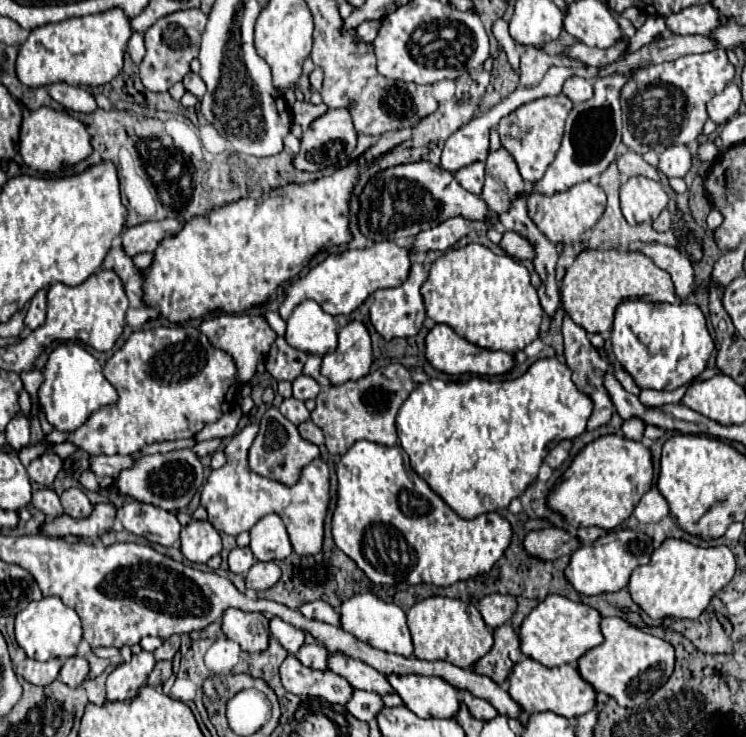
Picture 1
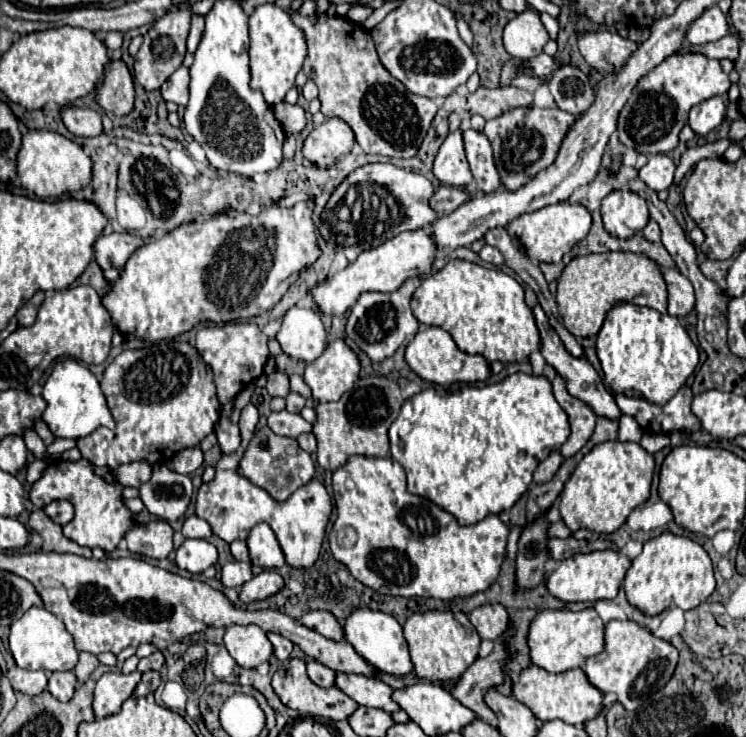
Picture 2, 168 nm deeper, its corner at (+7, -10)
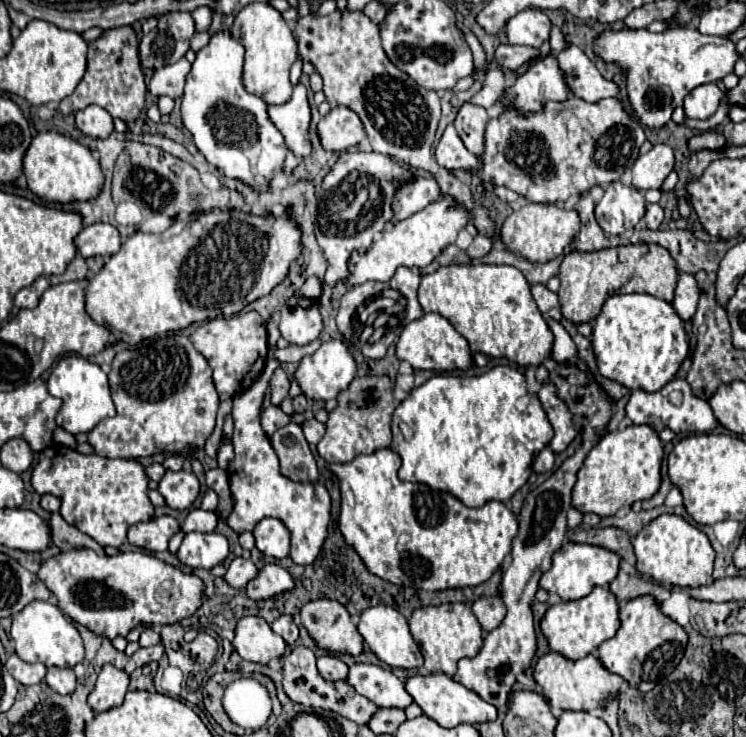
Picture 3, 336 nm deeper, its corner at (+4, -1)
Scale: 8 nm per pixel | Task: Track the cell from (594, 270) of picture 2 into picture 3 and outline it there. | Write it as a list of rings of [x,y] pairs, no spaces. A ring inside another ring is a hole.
[[[628,244],[593,252],[570,252],[560,264],[560,308],[562,316],[574,324],[592,322],[602,304],[614,292],[646,292],[660,300],[672,302],[678,270],[666,248],[658,244]]]

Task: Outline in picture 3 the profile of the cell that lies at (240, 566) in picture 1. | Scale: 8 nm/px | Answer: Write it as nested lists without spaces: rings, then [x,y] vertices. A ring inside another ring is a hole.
[[[234,558],[228,566],[228,572],[224,574],[224,580],[238,590],[244,590],[244,586],[258,574],[258,568],[252,560],[246,558]]]

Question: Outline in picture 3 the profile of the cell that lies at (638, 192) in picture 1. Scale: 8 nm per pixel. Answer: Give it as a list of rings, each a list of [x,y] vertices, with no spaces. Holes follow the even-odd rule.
[[[612,182],[596,206],[596,220],[606,234],[624,234],[644,218],[646,198],[634,186]]]

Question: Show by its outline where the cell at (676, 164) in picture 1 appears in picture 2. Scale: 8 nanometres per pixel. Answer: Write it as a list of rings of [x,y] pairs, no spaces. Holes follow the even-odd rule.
[[[661,153],[661,155],[649,155],[647,165],[641,167],[637,177],[653,191],[663,191],[673,185],[673,173],[675,173],[673,159]]]

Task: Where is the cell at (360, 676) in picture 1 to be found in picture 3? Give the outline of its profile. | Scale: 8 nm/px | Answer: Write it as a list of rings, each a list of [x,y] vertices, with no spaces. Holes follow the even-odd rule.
[[[352,664],[346,680],[358,694],[366,696],[380,708],[406,708],[412,704],[412,696],[404,690],[404,682],[396,678],[390,668]]]

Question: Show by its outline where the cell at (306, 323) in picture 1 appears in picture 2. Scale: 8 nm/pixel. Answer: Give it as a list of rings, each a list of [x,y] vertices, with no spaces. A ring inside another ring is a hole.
[[[291,307],[283,315],[277,341],[285,355],[311,363],[323,353],[327,333],[317,311],[309,307]]]

